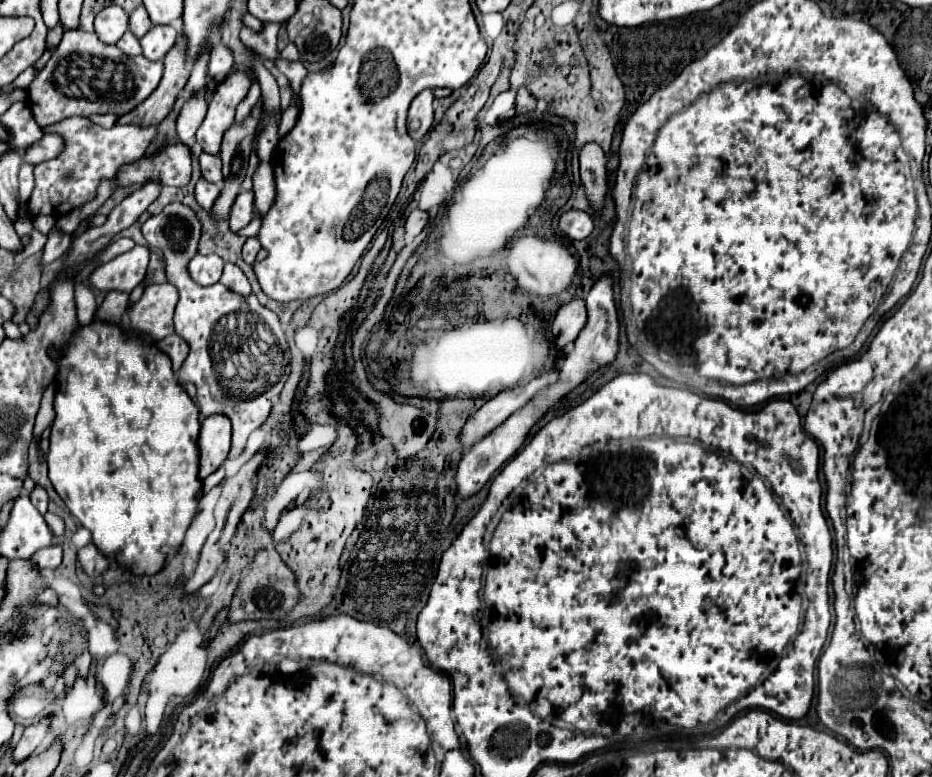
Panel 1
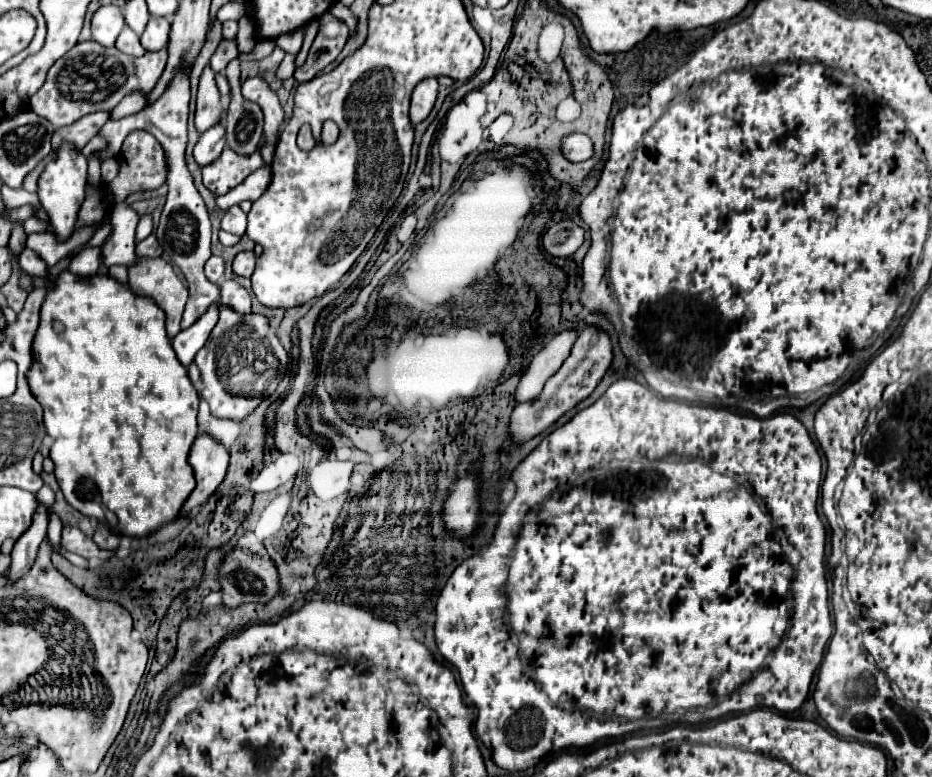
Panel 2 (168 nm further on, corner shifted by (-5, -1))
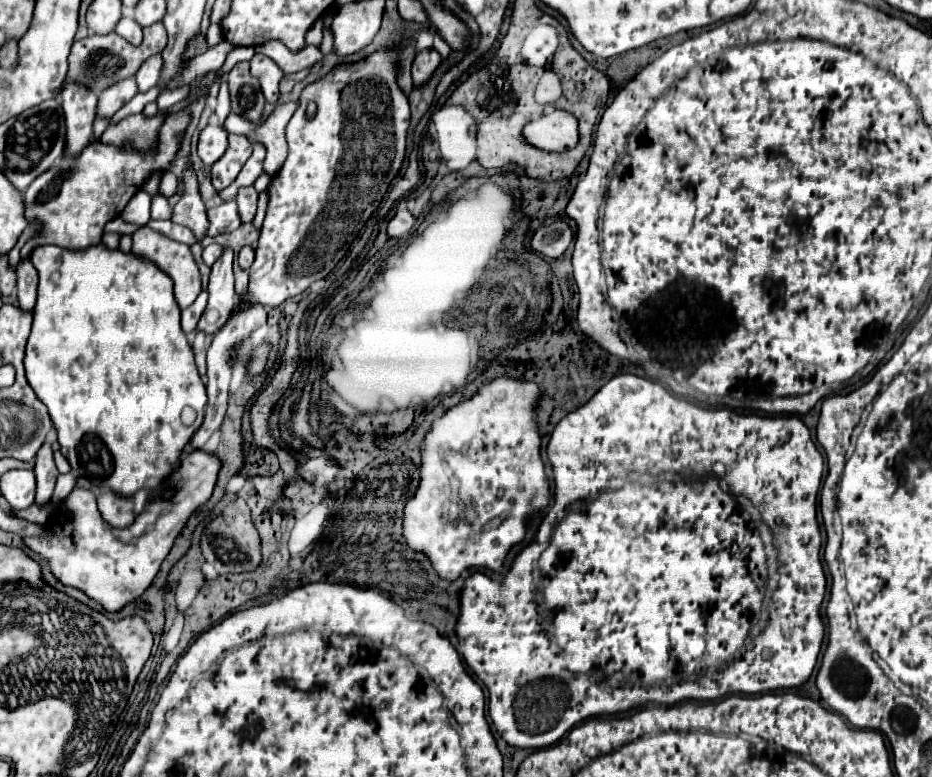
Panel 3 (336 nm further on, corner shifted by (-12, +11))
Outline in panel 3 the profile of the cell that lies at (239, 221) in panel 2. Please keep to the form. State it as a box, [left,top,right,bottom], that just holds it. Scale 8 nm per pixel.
[206,202,240,236]

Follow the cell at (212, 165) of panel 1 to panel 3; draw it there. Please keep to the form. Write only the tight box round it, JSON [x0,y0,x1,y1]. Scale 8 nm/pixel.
[212,134,252,190]

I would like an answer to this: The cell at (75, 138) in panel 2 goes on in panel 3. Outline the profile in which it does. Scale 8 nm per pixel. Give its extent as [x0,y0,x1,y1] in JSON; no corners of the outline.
[98,78,138,118]

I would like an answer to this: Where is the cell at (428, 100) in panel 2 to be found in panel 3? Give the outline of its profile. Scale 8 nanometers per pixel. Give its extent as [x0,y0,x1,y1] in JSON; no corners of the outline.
[412,48,442,86]

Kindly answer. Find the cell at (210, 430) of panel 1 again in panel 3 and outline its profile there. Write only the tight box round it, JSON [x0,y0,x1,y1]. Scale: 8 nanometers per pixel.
[22,450,220,612]

